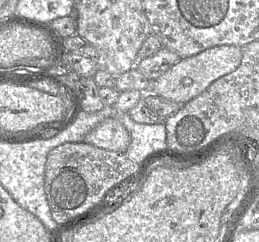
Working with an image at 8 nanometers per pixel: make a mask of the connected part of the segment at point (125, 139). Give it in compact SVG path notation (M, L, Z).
M106 118L85 136L83 142L105 150L125 153L131 137L117 118Z

